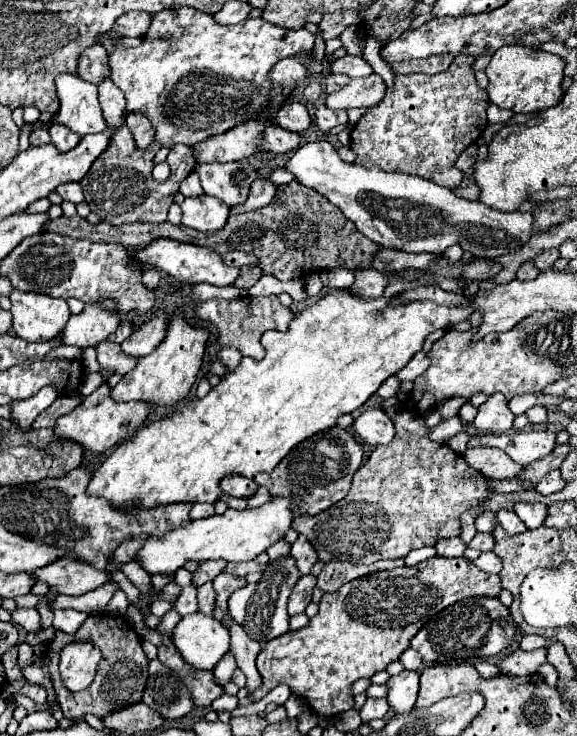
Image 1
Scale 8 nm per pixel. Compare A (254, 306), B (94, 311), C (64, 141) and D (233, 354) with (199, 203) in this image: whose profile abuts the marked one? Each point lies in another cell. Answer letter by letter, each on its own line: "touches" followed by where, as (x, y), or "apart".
A: apart
B: apart
C: apart
D: apart

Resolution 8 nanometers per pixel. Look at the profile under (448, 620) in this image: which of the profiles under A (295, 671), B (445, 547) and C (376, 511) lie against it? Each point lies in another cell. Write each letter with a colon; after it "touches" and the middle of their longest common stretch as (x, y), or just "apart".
A: touches (449, 606)
B: apart
C: apart

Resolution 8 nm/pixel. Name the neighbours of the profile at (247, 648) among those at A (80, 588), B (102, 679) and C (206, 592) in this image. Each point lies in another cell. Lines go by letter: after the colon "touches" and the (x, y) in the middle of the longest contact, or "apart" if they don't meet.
A: apart
B: apart
C: apart

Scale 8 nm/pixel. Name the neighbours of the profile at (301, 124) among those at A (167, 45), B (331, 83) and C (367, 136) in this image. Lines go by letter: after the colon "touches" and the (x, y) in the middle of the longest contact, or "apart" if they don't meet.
A: touches (279, 110)
B: apart
C: apart

